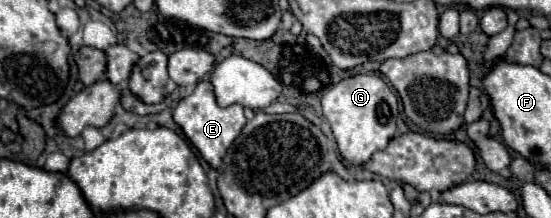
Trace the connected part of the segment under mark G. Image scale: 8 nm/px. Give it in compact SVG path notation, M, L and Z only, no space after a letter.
M356 74L334 84L322 96L322 112L330 122L342 158L350 166L364 166L374 152L386 148L400 116L396 94L378 74Z

